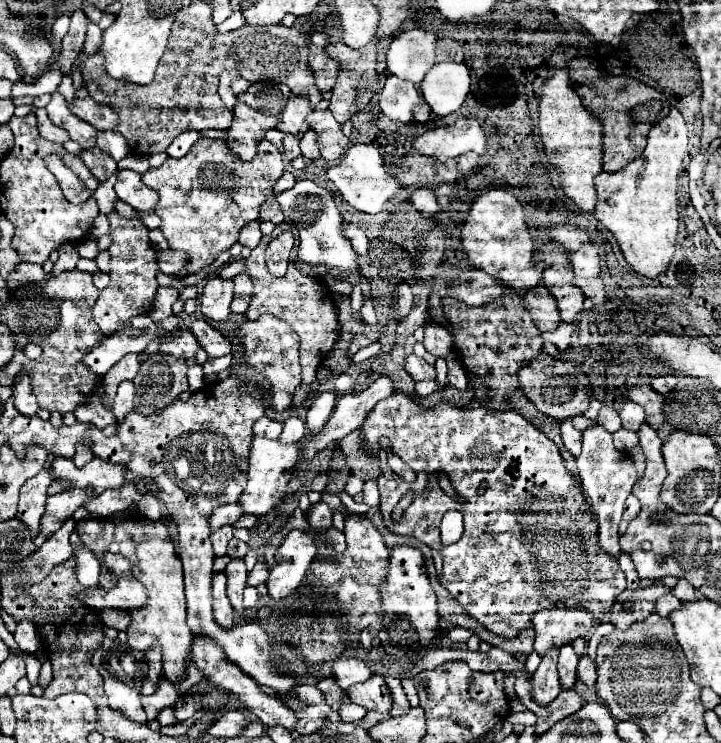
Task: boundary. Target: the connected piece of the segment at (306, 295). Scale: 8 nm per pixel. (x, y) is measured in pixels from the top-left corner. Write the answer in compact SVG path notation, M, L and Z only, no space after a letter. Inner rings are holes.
M262 237L260 243L255 247L247 259L227 264L220 272L220 277L232 279L239 273L246 273L250 276L254 289L250 306L246 310L248 320L256 320L264 314L274 314L276 318L284 320L298 336L300 336L300 366L302 366L302 384L314 382L316 368L322 364L322 358L332 350L340 326L336 316L334 300L328 296L326 288L312 276L302 274L300 270L288 270L284 278L274 278L269 273L265 261L265 251L271 238ZM268 240L268 242L266 242Z

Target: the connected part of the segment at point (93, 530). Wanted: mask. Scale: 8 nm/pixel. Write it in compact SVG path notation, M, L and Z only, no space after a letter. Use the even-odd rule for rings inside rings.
M130 514L130 518L114 526L108 520L82 520L76 524L80 540L100 558L104 552L114 552L126 556L132 562L132 572L148 588L148 602L140 612L132 612L132 624L128 628L128 644L140 650L146 650L146 640L154 640L162 646L164 676L180 684L188 670L190 658L190 640L192 632L186 626L186 598L184 598L184 580L182 580L182 562L176 556L174 544L166 526L160 520L148 520L140 514Z

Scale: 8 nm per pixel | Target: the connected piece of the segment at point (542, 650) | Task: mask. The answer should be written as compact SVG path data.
M582 608L540 610L532 616L534 622L534 650L544 656L552 646L570 644L576 638L588 638L592 630L592 616Z

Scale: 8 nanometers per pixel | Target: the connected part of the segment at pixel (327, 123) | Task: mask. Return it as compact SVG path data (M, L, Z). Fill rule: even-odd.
M316 110L306 118L306 122L318 136L320 154L324 160L338 160L340 156L346 154L348 138L342 134L340 124L336 122L330 110L320 110L320 112Z

